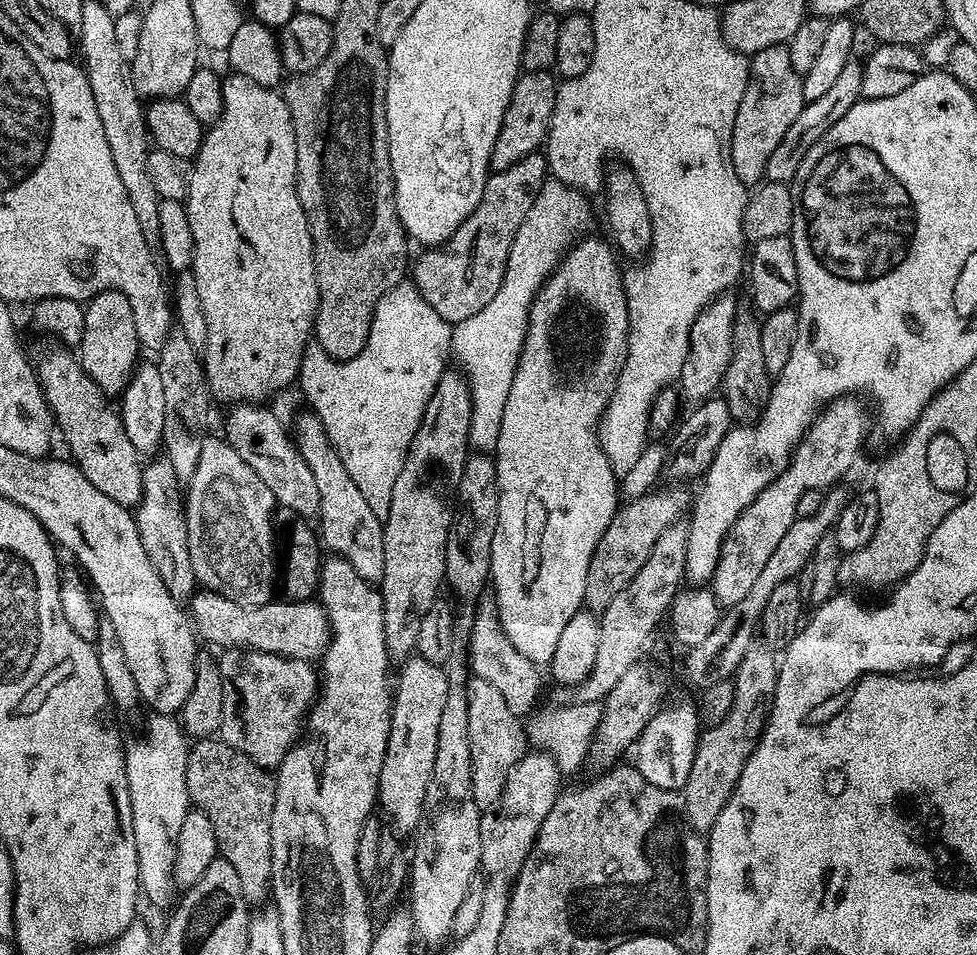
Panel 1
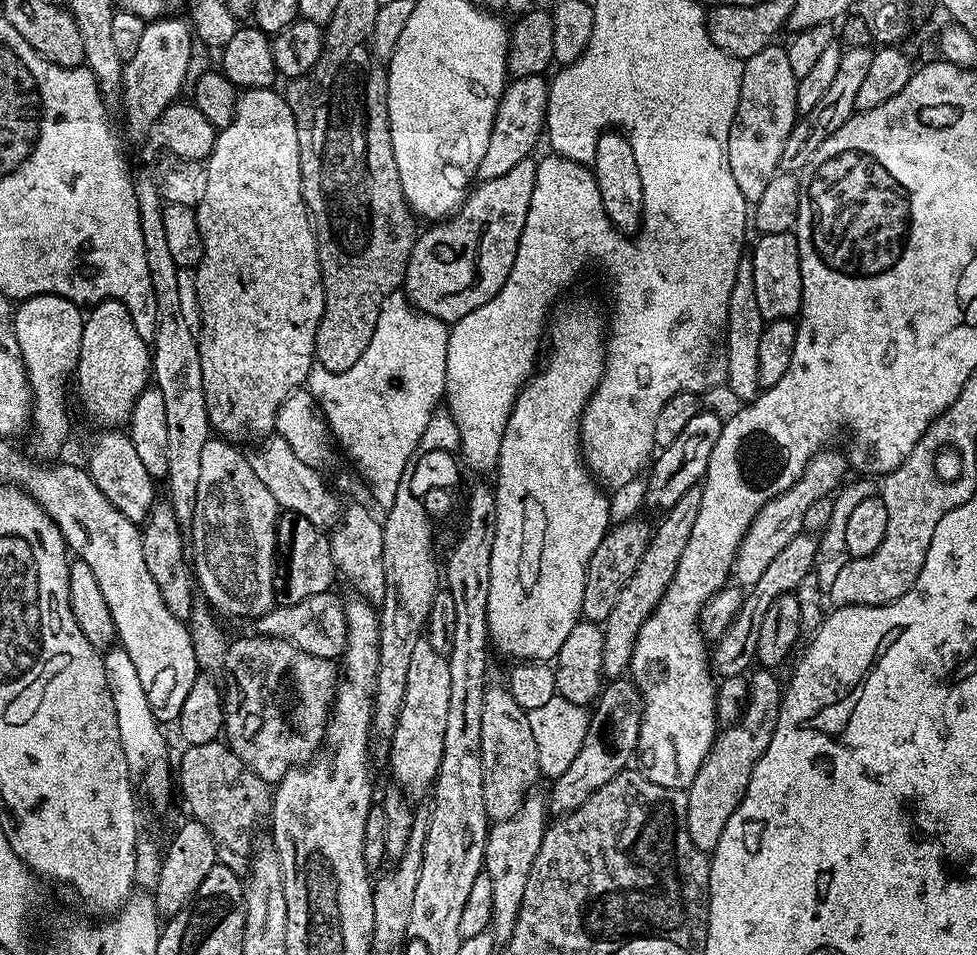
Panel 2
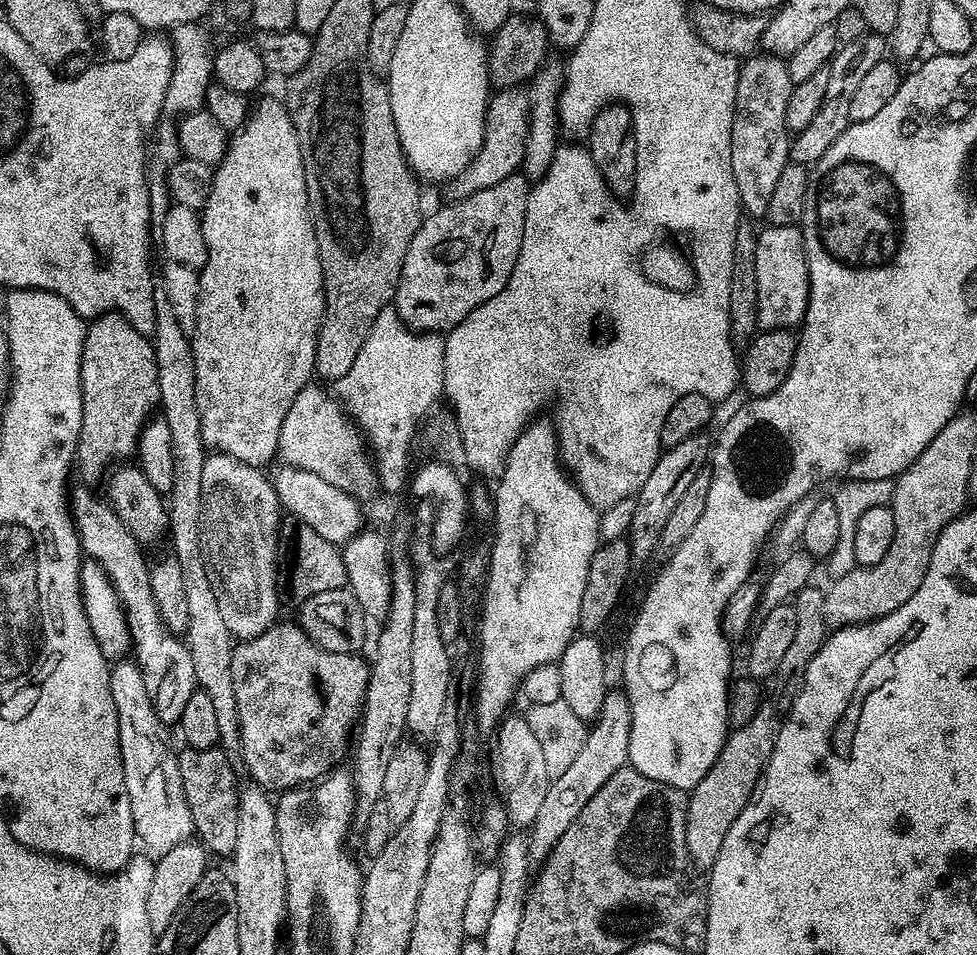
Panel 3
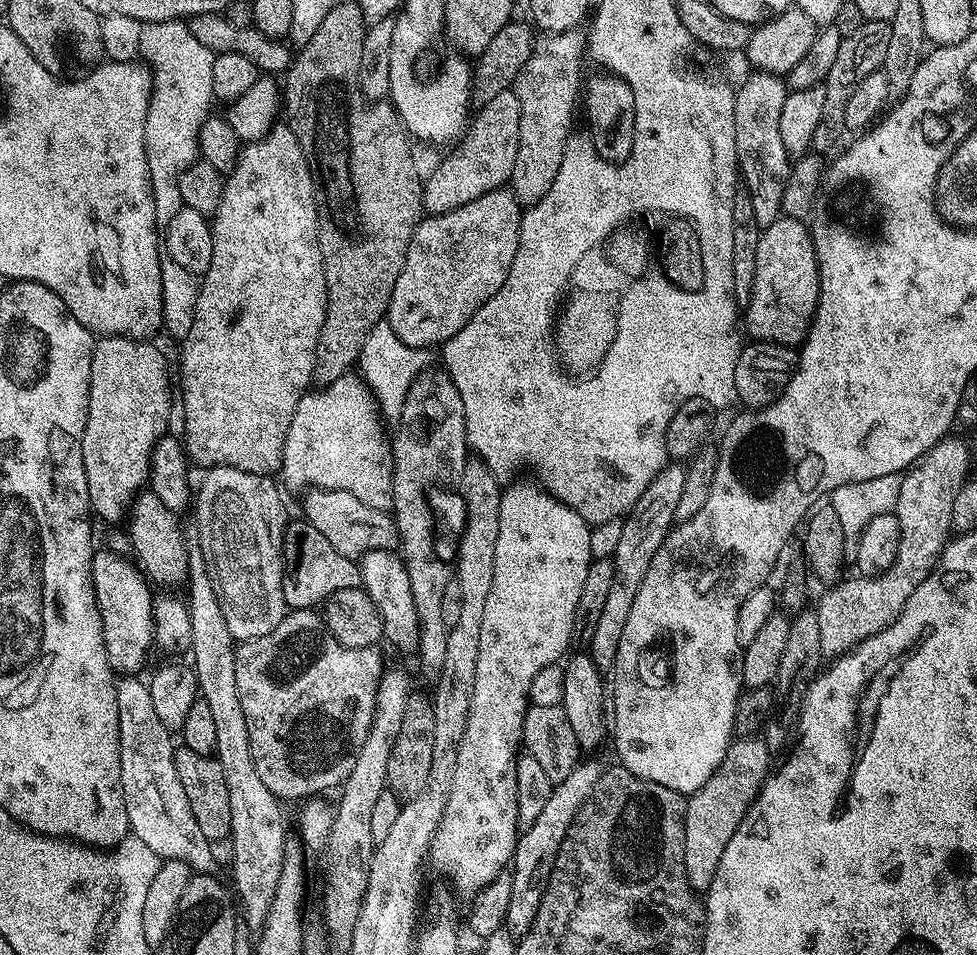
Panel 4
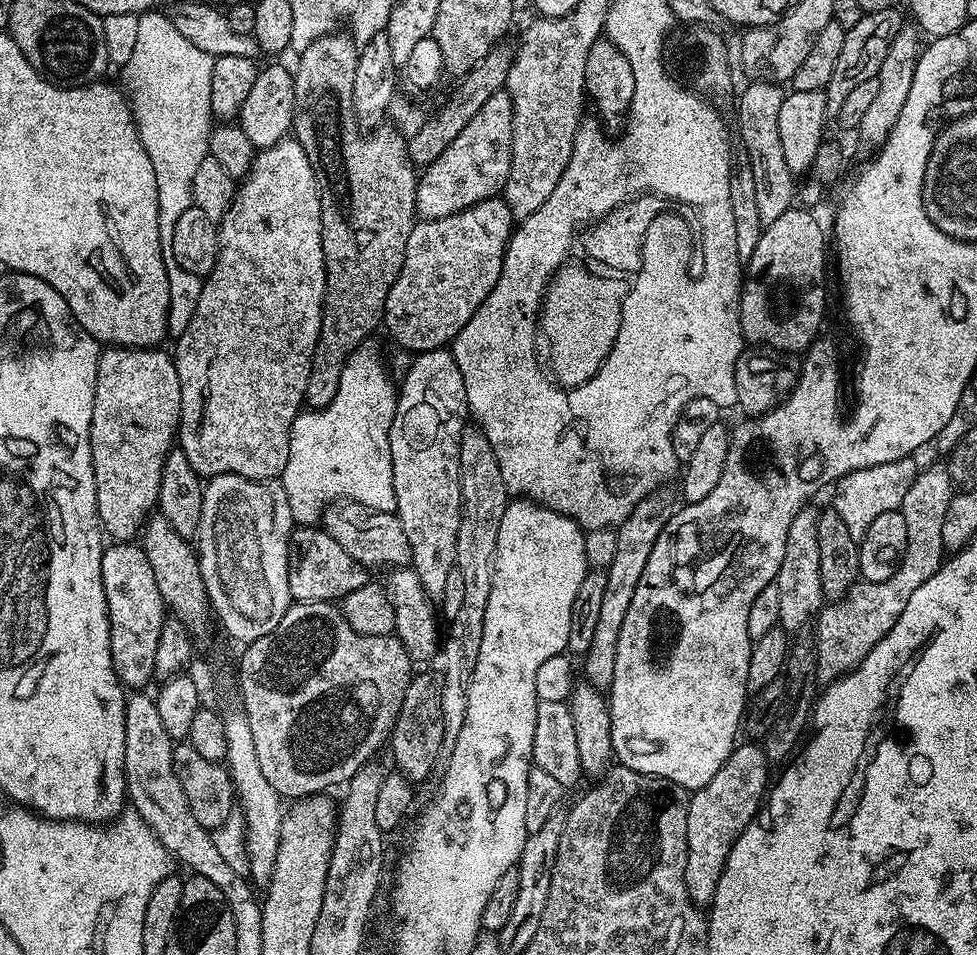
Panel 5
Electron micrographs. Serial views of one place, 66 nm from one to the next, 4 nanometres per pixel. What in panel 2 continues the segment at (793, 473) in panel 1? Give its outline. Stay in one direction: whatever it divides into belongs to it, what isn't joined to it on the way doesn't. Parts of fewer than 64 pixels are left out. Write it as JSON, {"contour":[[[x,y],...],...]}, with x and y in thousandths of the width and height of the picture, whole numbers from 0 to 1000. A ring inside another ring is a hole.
{"contour":[[[846,472],[836,473],[827,483],[825,492],[817,501],[817,505],[813,505],[813,509],[809,509],[809,513],[796,517],[796,521],[784,526],[784,530],[780,530],[780,534],[776,534],[772,547],[766,552],[755,572],[755,580],[749,594],[749,603],[754,613],[769,614],[772,609],[776,609],[776,605],[780,605],[780,601],[784,598],[784,593],[788,593],[792,583],[803,574],[805,568],[809,568],[809,563],[813,563],[817,558],[823,556],[825,533],[830,527],[836,521],[852,519],[865,506],[865,474],[863,472]]]}

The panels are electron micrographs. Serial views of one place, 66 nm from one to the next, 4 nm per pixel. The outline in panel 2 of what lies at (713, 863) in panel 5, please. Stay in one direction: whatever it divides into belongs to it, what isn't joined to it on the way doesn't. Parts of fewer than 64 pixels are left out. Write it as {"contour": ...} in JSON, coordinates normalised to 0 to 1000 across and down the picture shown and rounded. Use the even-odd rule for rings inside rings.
{"contour":[[[790,702],[769,705],[764,743],[754,758],[744,759],[734,770],[727,781],[727,790],[723,790],[723,798],[714,802],[714,810],[710,810],[710,819],[706,819],[702,827],[702,869],[706,873],[706,882],[710,882],[710,886],[722,894],[733,891],[735,877],[739,877],[739,869],[743,869],[743,861],[747,861],[747,852],[751,852],[764,831],[764,823],[776,794],[784,790],[788,773],[792,773],[800,732],[800,716],[794,713],[794,707]]]}

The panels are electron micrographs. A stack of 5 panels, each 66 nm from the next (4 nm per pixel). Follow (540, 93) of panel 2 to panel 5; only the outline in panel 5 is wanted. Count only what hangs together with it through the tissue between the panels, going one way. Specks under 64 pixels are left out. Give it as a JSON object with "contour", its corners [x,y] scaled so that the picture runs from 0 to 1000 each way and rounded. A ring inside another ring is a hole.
{"contour":[[[518,94],[512,95],[498,104],[493,115],[477,128],[477,133],[442,172],[437,173],[429,181],[426,190],[426,224],[430,230],[447,230],[461,228],[461,224],[469,224],[494,209],[511,206],[518,195],[518,186],[522,182],[522,165],[524,164],[524,137],[526,136],[526,111],[522,98]]]}

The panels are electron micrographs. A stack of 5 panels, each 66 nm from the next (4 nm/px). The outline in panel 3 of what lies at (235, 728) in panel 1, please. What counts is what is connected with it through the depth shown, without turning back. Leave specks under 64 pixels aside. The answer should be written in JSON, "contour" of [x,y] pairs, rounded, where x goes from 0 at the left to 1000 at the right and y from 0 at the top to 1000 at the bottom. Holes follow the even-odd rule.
{"contour":[[[284,651],[268,664],[264,664],[258,670],[247,670],[238,677],[235,689],[235,710],[240,710],[240,731],[244,735],[244,756],[246,757],[246,781],[244,791],[250,795],[250,800],[254,803],[257,816],[265,821],[267,825],[278,831],[290,831],[296,825],[306,825],[314,823],[333,813],[349,799],[352,791],[358,787],[358,772],[365,761],[371,749],[373,739],[373,728],[377,721],[377,706],[379,695],[376,690],[372,691],[368,685],[346,685],[345,683],[329,683],[322,677],[319,669],[310,662],[306,652],[290,653]]]}

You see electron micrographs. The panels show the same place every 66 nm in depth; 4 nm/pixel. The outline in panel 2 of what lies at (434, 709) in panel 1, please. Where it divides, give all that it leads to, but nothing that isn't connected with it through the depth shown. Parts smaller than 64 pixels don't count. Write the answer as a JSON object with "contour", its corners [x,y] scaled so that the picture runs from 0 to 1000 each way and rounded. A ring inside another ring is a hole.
{"contour":[[[436,668],[424,676],[420,703],[416,710],[416,731],[411,733],[411,748],[407,748],[407,760],[401,770],[401,783],[397,786],[396,803],[401,803],[401,817],[414,832],[423,839],[435,837],[436,830],[445,822],[448,802],[452,798],[452,773],[456,773],[456,748],[461,740],[461,697],[459,688],[448,685]]]}

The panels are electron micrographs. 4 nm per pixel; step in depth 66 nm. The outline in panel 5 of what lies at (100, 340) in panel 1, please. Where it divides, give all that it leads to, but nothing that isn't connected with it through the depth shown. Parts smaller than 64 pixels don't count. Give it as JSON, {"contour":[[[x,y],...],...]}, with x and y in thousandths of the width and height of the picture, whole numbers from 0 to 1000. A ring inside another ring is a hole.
{"contour":[[[111,362],[103,368],[102,378],[100,379],[100,392],[98,393],[98,403],[96,404],[96,434],[92,438],[92,475],[94,476],[94,488],[96,490],[102,552],[119,568],[131,568],[136,563],[142,562],[151,541],[157,539],[164,521],[167,488],[172,474],[178,468],[178,462],[181,460],[184,447],[184,401],[180,391],[180,379],[173,370],[171,373],[168,369],[160,368],[164,366],[159,363],[124,364],[122,362]]]}

